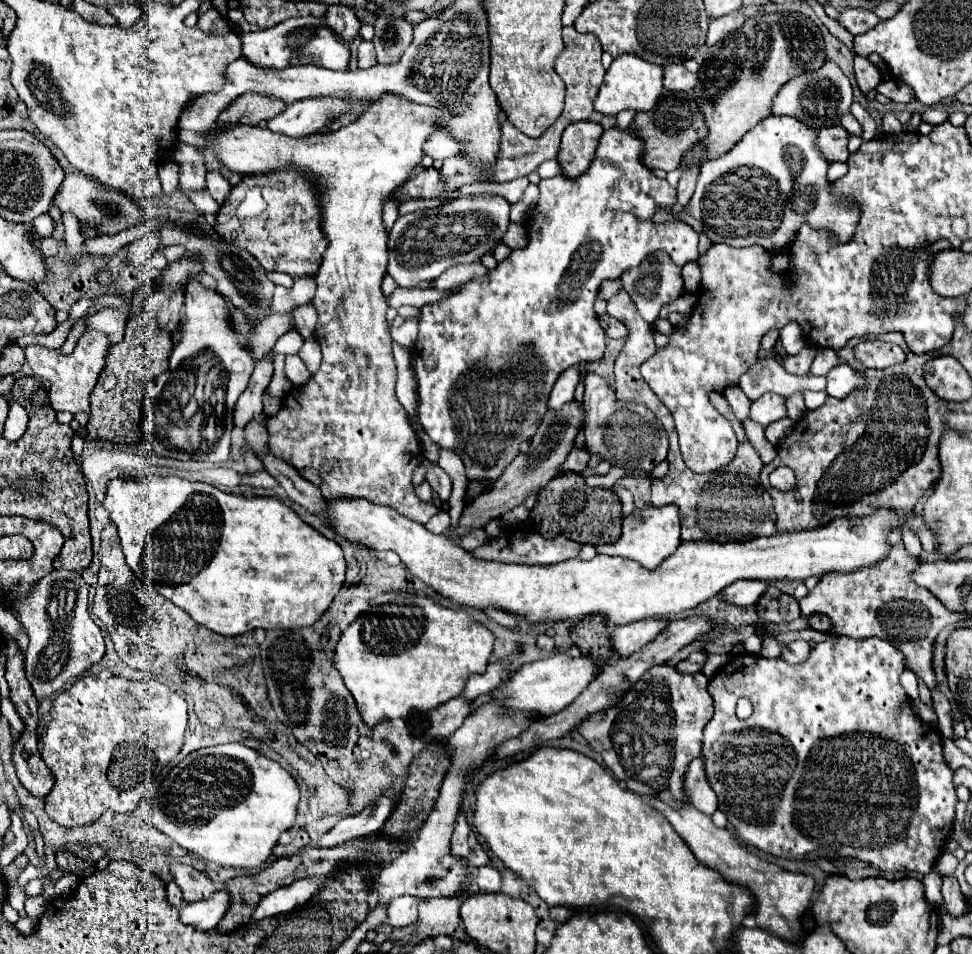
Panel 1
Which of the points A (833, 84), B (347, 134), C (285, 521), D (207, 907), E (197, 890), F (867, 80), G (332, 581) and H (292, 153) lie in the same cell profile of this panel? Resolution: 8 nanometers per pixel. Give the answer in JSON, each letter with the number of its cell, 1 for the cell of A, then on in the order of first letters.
{"A":1,"B":2,"C":3,"D":4,"E":5,"F":6,"G":3,"H":2}

